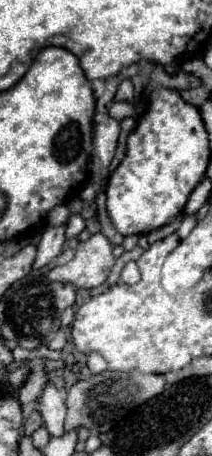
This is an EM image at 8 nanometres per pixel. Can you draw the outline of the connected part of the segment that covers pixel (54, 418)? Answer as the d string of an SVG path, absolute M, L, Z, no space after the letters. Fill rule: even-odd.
M48 383L38 397L38 411L44 419L44 427L52 437L64 435L64 417L66 417L66 393Z

